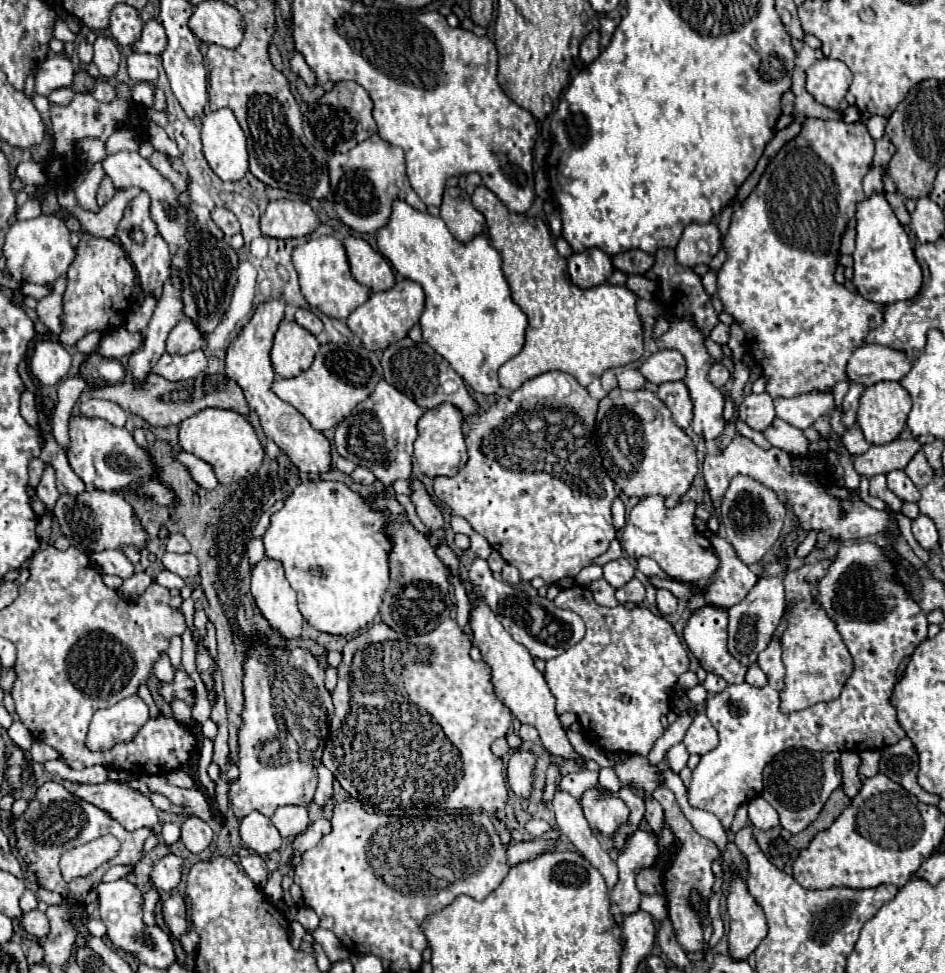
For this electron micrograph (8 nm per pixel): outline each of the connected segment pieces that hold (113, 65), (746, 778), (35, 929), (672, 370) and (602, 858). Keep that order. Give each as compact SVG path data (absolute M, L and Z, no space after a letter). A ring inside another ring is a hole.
M99 35L95 41L95 55L93 55L93 63L97 65L99 73L105 79L113 79L117 69L119 69L119 49L115 45L115 41L111 37Z
M855 543L855 545L849 545L849 547L843 545L843 547L839 549L839 553L837 553L833 565L829 567L827 575L819 581L819 595L817 595L817 601L823 605L823 609L827 611L827 615L837 623L837 629L839 629L839 633L841 633L841 637L843 637L843 641L845 641L845 645L847 645L847 649L849 649L849 653L853 655L853 661L855 661L855 671L853 671L853 675L847 679L847 683L845 683L843 693L839 695L839 699L829 701L829 703L817 703L817 705L813 705L813 707L809 707L809 709L795 711L795 713L781 713L781 711L779 711L779 691L783 689L783 673L785 673L785 667L783 667L783 661L781 661L781 641L779 641L779 639L773 639L773 641L769 643L769 647L767 647L765 651L759 653L759 661L757 661L759 667L763 669L763 673L767 673L767 679L769 679L769 683L767 683L765 687L759 689L759 687L753 687L753 685L749 685L749 683L729 685L727 689L723 689L721 693L717 693L715 697L711 697L711 699L707 701L707 717L709 717L709 721L713 723L713 727L719 731L719 745L717 745L713 751L709 751L707 755L701 755L699 765L693 769L691 783L687 785L687 799L689 799L691 807L711 811L711 813L721 821L721 825L723 825L725 829L729 829L729 825L731 825L731 821L733 821L733 817L735 817L737 807L743 805L743 803L747 803L747 801L751 801L753 797L757 797L757 795L761 793L761 789L763 789L763 781L761 781L763 767L765 767L779 751L789 749L789 747L805 747L805 749L813 749L813 751L865 751L865 749L883 749L883 747L895 745L899 739L905 737L905 731L903 731L903 729L899 727L899 723L897 723L897 711L895 711L895 707L891 705L891 695L893 695L893 687L895 687L895 683L897 683L897 667L899 667L899 663L903 661L903 657L911 655L919 643L923 643L923 641L927 639L927 617L925 617L925 613L921 611L921 607L911 599L911 595L907 593L907 589L895 579L895 563L889 561L887 555L885 555L885 551L883 551L881 547L877 547L877 545L873 545L873 543Z
M33 909L33 911L23 915L23 927L27 933L35 935L37 939L43 939L49 933L49 919L43 911Z
M663 349L653 353L641 367L639 371L645 375L649 383L661 385L669 381L681 381L685 377L685 359L679 351L675 349Z
M557 789L557 795L553 799L553 811L557 817L559 831L577 847L577 851L599 869L599 873L605 877L607 887L615 887L617 883L617 865L609 857L609 853L599 845L595 839L579 803L569 795Z

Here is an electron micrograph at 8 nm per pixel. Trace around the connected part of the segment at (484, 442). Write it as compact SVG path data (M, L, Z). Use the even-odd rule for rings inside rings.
M549 371L549 373L543 373L539 377L533 377L521 389L499 397L497 403L491 409L467 419L467 425L469 425L469 431L467 431L469 461L467 461L467 465L455 477L437 477L435 479L435 485L433 485L435 487L435 497L439 501L447 503L451 507L453 515L459 515L459 517L467 519L471 523L471 527L475 529L475 533L483 535L491 543L491 547L497 549L503 555L503 559L509 565L519 569L523 581L531 581L535 577L541 577L541 579L545 579L545 583L553 583L553 581L561 579L561 577L567 577L567 575L575 577L595 557L605 553L609 549L609 543L615 539L615 527L611 523L611 505L613 505L613 499L617 497L617 491L615 491L613 481L605 473L605 469L601 465L601 457L599 457L597 447L595 447L595 437L593 437L595 413L597 413L597 399L593 399L587 393L587 389L583 385L579 385L575 381L575 377L571 377L569 373Z

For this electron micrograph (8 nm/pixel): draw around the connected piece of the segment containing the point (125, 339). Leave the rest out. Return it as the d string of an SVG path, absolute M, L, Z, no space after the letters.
M117 327L101 337L99 353L109 359L121 359L123 355L131 355L135 349L139 349L143 345L143 339L143 333L129 333L125 327Z

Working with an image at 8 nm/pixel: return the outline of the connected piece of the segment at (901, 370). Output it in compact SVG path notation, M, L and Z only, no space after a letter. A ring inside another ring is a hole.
M861 345L853 351L847 363L849 379L865 387L879 381L899 381L907 371L911 371L907 353L883 345Z

